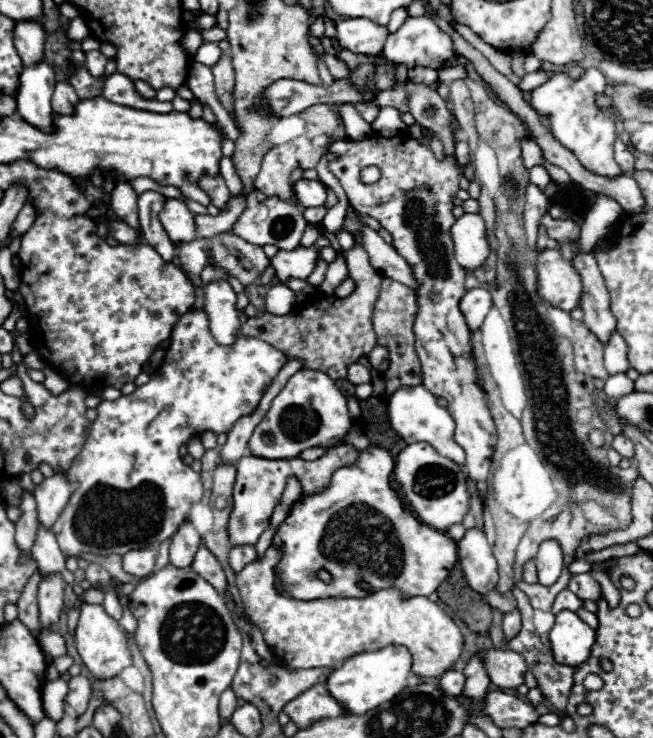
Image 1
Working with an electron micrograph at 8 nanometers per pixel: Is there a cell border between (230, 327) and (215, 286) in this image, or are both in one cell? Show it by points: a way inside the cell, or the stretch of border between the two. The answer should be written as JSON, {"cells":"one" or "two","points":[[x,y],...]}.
{"cells":"one","points":[[221,318]]}

